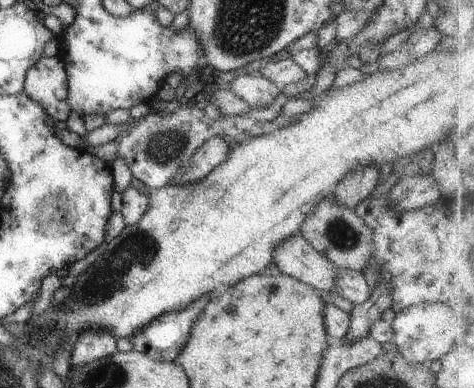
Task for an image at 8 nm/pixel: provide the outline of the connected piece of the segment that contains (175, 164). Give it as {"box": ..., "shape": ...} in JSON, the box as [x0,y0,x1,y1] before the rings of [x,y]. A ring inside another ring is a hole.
{"box":[114,106,296,189],"shape":[[[183,106],[170,117],[161,116],[151,110],[148,116],[136,119],[136,126],[131,132],[121,134],[114,141],[119,143],[117,157],[125,158],[132,176],[141,180],[147,188],[158,189],[168,185],[168,182],[180,171],[193,154],[206,140],[213,137],[223,137],[232,144],[243,143],[252,138],[268,135],[281,130],[296,118],[292,115],[280,114],[271,121],[259,121],[241,115],[221,114],[217,120],[211,119],[202,109],[202,106]]]}

